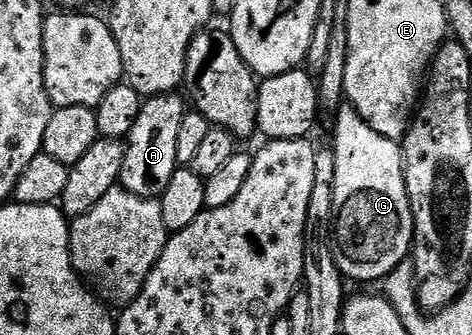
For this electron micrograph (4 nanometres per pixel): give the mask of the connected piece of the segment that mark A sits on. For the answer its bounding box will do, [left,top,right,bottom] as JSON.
[120,92,188,199]

